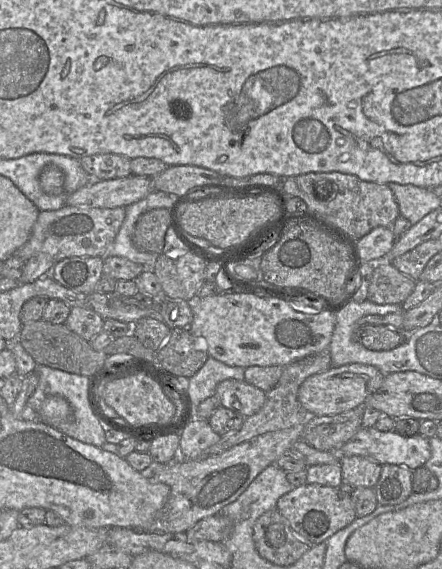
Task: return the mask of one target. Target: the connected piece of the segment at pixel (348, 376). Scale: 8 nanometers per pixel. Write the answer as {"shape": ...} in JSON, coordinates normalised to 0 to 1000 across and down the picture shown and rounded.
{"shape":[[[796,638],[751,643],[690,666],[676,680],[674,701],[699,731],[762,729],[824,715],[833,699],[864,678],[869,666],[871,659],[842,641]]]}

